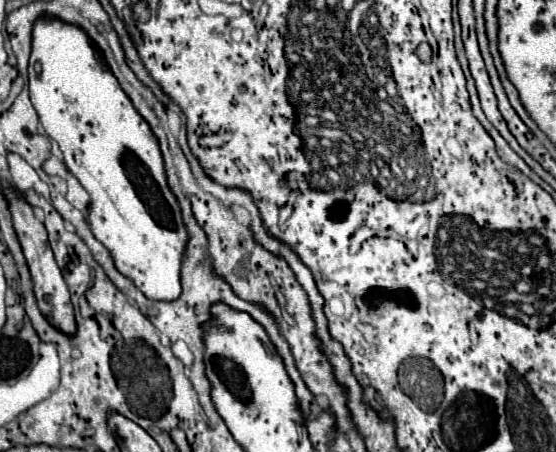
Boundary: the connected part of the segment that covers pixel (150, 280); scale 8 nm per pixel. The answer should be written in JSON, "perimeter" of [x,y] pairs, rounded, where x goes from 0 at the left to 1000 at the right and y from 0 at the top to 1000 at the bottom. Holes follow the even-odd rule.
{"perimeter":[[[70,42],[59,60],[59,108],[56,108],[56,131],[52,131],[52,206],[56,206],[56,228],[70,254],[70,268],[81,285],[81,294],[106,316],[110,334],[113,334],[113,347],[117,347],[117,361],[124,369],[124,378],[138,392],[138,400],[153,414],[153,423],[164,431],[164,454],[160,454],[160,493],[164,493],[164,511],[167,520],[192,546],[192,555],[200,560],[203,569],[203,582],[210,591],[214,604],[221,604],[228,617],[236,617],[264,662],[275,662],[275,666],[311,666],[326,653],[326,626],[322,626],[322,595],[326,595],[326,569],[329,569],[329,555],[333,555],[333,538],[336,538],[336,507],[329,498],[329,485],[326,485],[326,462],[300,409],[300,396],[297,396],[297,369],[293,369],[293,347],[290,347],[290,334],[286,334],[286,316],[279,308],[279,299],[272,294],[268,277],[261,272],[261,263],[243,246],[236,219],[221,206],[221,197],[214,192],[210,175],[203,170],[203,162],[196,157],[196,148],[189,144],[185,135],[185,122],[178,117],[178,108],[167,100],[167,91],[156,82],[153,69],[146,69],[142,60],[135,55],[124,55],[124,51],[113,51],[106,42]],[[63,139],[74,144],[74,166],[63,162]]]}

